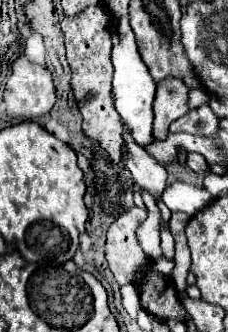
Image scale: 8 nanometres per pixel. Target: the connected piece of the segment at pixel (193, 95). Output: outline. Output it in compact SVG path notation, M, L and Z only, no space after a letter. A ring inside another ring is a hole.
M192 89L192 91L188 91L188 107L190 109L196 109L196 107L200 107L206 101L210 101L210 93L206 89Z

